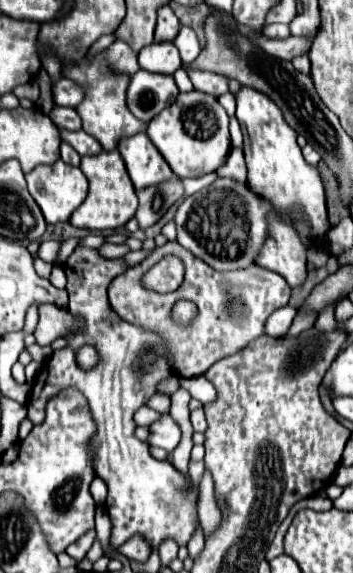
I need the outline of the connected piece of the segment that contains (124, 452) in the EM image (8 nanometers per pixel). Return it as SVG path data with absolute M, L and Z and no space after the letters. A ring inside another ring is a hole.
M77 246L73 250L73 254L65 260L63 264L63 270L65 270L65 276L67 276L67 294L69 294L69 306L71 306L71 312L75 316L81 316L83 318L83 324L85 324L85 330L79 332L79 334L73 334L71 336L71 344L69 348L63 348L63 350L57 350L53 352L53 356L43 364L35 384L33 384L33 390L31 390L31 400L27 404L27 418L33 422L33 424L41 424L43 422L43 408L47 404L47 400L53 396L53 392L59 392L61 388L67 388L67 386L77 386L89 400L89 406L91 406L91 412L93 412L93 420L97 422L97 436L93 440L93 450L95 450L95 472L97 476L107 484L109 488L109 494L107 494L107 500L105 500L105 508L107 508L107 514L111 518L111 548L121 548L131 536L139 534L147 540L147 544L151 546L151 552L159 548L159 544L167 538L175 540L179 546L187 546L193 532L197 530L197 498L199 498L199 490L191 484L187 486L189 482L189 476L181 474L169 460L155 460L151 454L149 454L149 446L147 442L141 442L135 438L135 420L133 420L133 414L145 406L145 402L157 394L157 386L167 380L173 370L171 370L171 360L167 356L167 348L163 344L163 340L155 334L155 332L149 332L137 324L131 324L123 318L119 318L111 306L109 306L109 300L107 300L107 286L111 284L111 280L119 274L123 274L125 270L129 268L129 264L123 260L123 258L103 258L97 250L93 248L87 248L87 246ZM85 344L91 344L97 354L99 354L99 362L91 368L91 370L83 370L77 360L75 360L75 354L81 346Z

